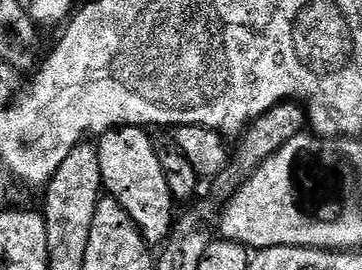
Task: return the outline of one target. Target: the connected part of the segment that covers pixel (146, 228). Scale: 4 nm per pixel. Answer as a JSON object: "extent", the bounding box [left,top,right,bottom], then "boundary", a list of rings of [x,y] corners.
{"extent":[96,126,175,244],"boundary":[[[118,126],[116,130],[108,130],[106,134],[100,135],[96,148],[101,169],[101,184],[108,197],[115,199],[123,208],[123,212],[131,216],[131,220],[137,225],[146,242],[164,244],[173,230],[175,199],[171,188],[167,188],[167,176],[163,176],[163,165],[160,164],[159,156],[156,154],[154,139],[149,139],[149,134],[148,129],[140,126]]]}

